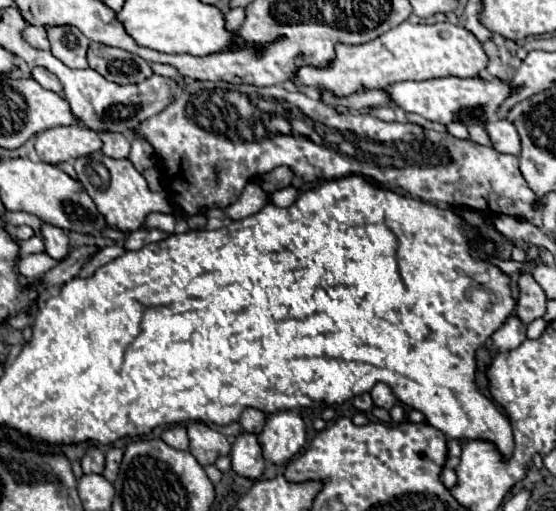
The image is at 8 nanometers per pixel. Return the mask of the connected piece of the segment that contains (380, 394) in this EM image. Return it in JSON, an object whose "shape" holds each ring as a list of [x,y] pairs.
{"shape":[[[376,383],[370,391],[372,399],[374,399],[374,405],[376,407],[384,407],[384,409],[392,409],[396,405],[396,397],[392,393],[392,389],[386,385],[386,383]]]}

